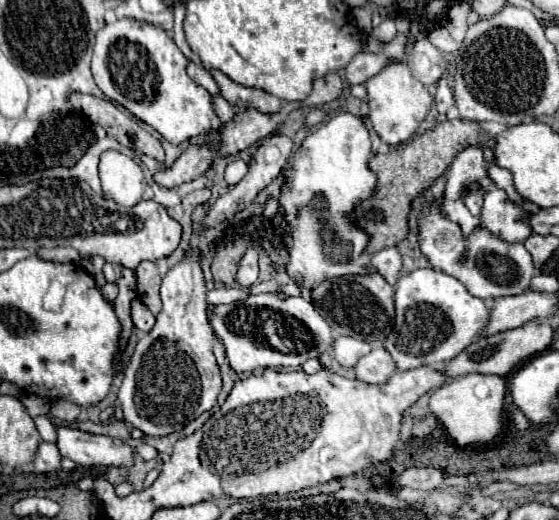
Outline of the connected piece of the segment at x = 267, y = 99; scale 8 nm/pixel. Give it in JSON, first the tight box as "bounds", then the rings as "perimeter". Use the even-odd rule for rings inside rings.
{"bounds":[209,69,281,113],"perimeter":[[[209,69],[211,77],[215,79],[215,83],[219,85],[219,93],[225,101],[229,101],[231,105],[243,109],[257,109],[261,113],[277,113],[281,109],[281,101],[261,89],[251,89],[251,87],[243,87],[235,81],[231,81],[225,73]]]}

